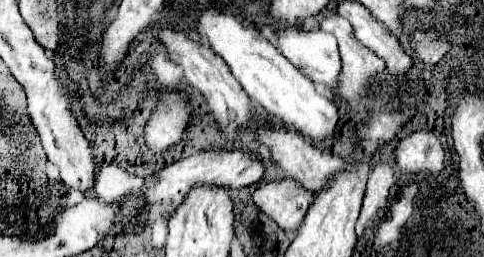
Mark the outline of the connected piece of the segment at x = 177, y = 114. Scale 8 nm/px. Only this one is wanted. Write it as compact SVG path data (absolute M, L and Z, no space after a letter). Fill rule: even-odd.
M160 88L158 104L144 126L146 146L154 154L166 152L170 146L182 140L190 122L192 114L188 112L188 98L180 92Z

